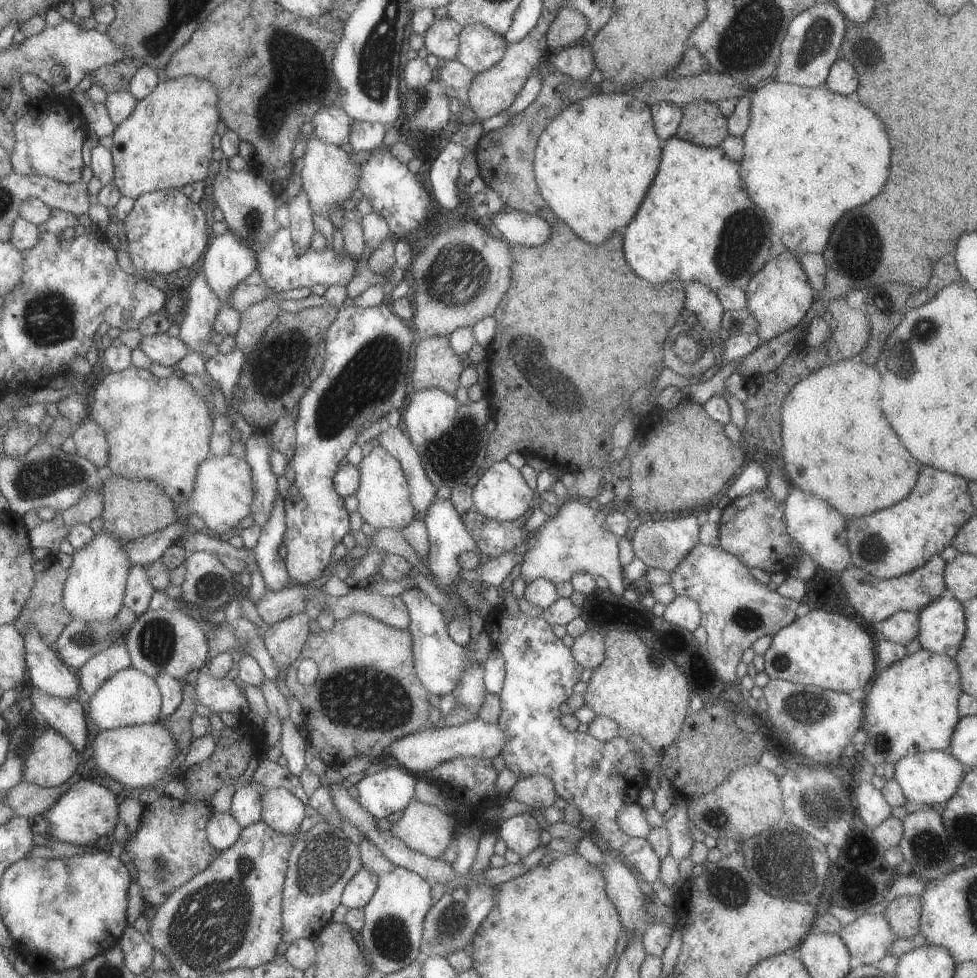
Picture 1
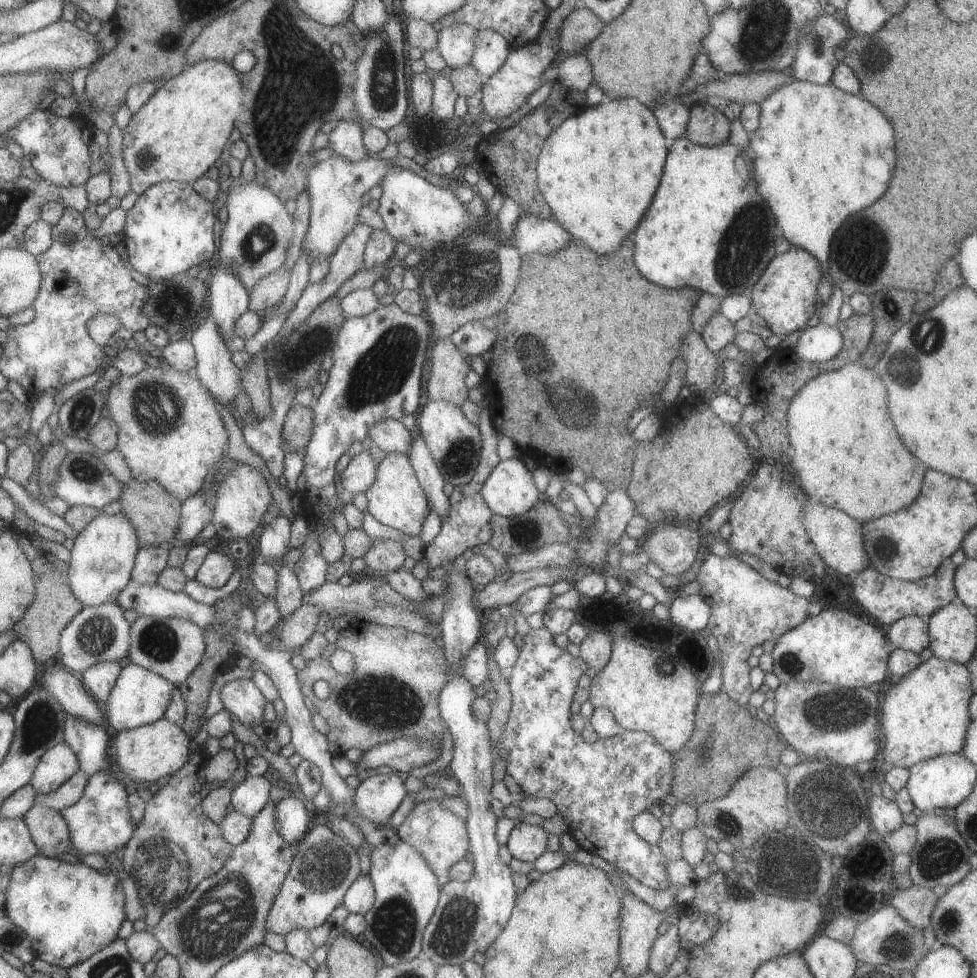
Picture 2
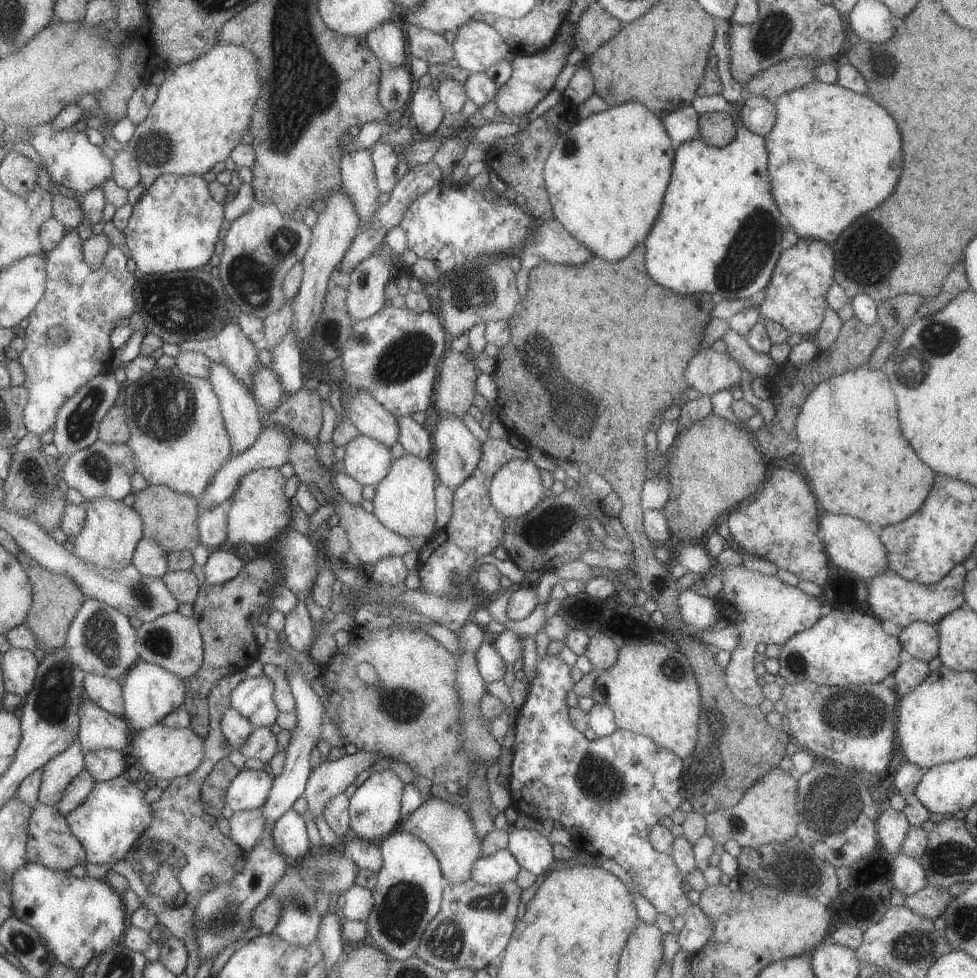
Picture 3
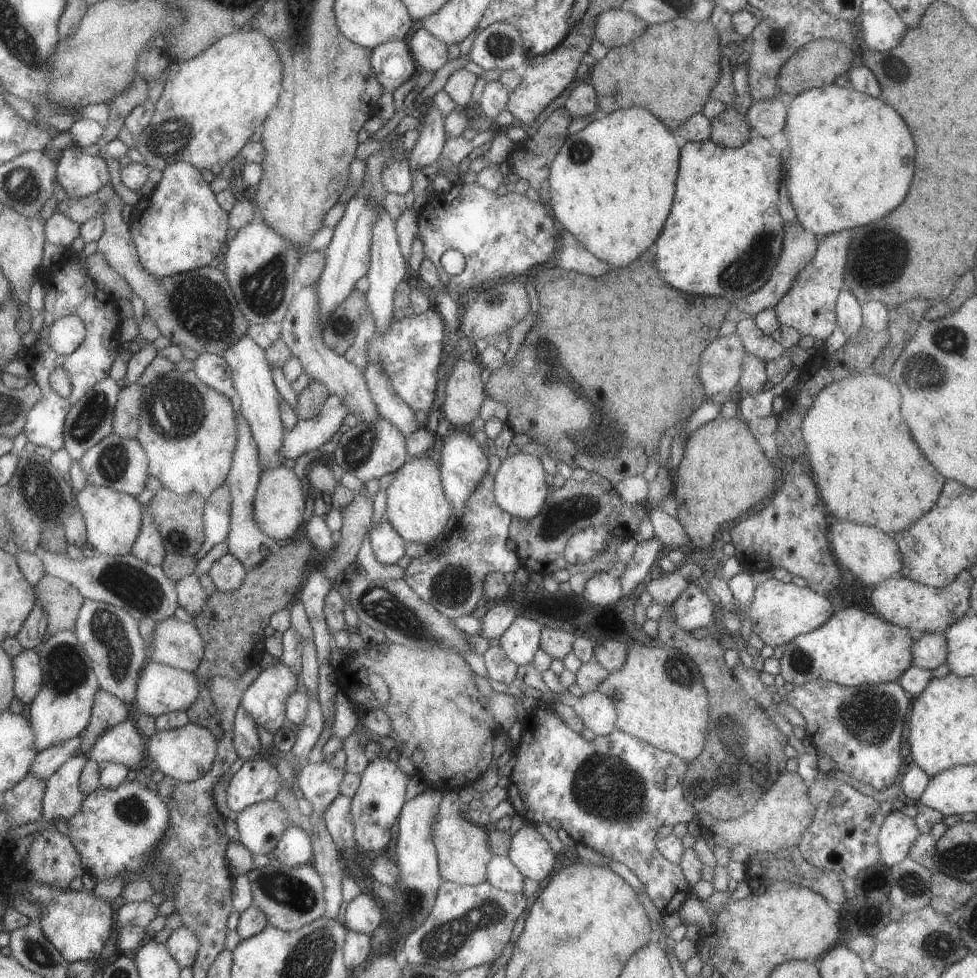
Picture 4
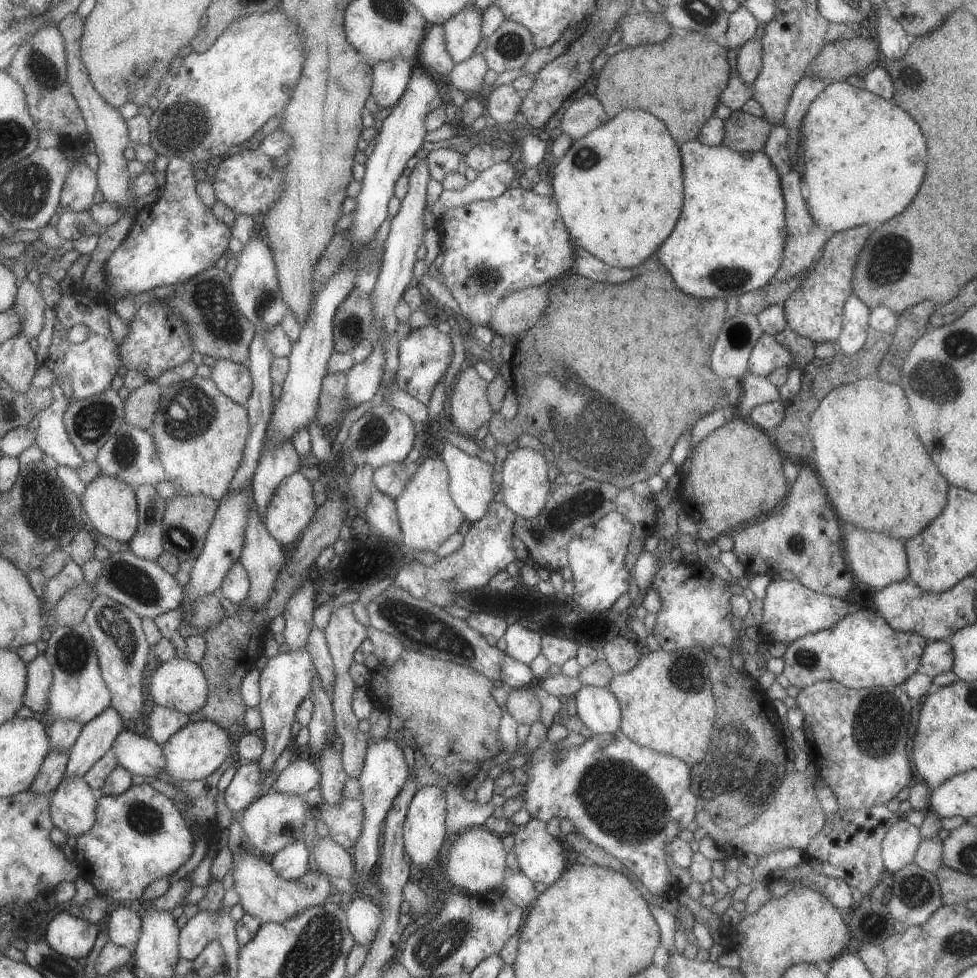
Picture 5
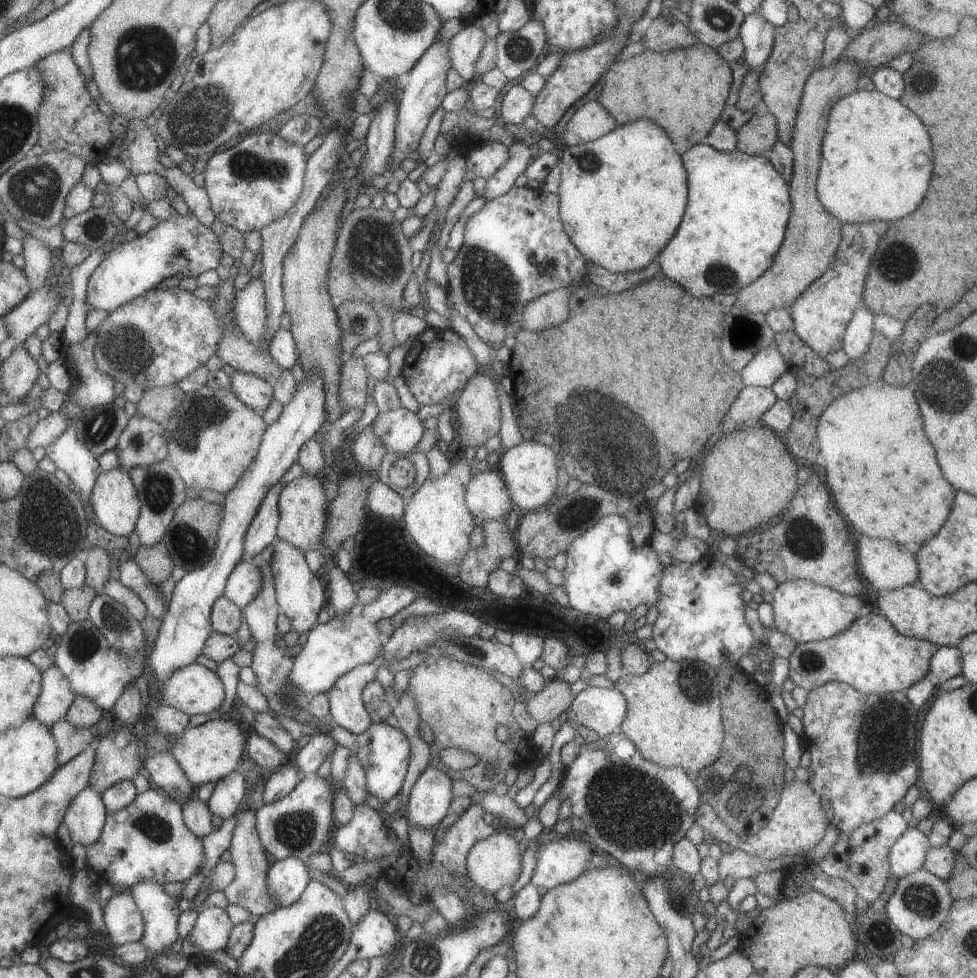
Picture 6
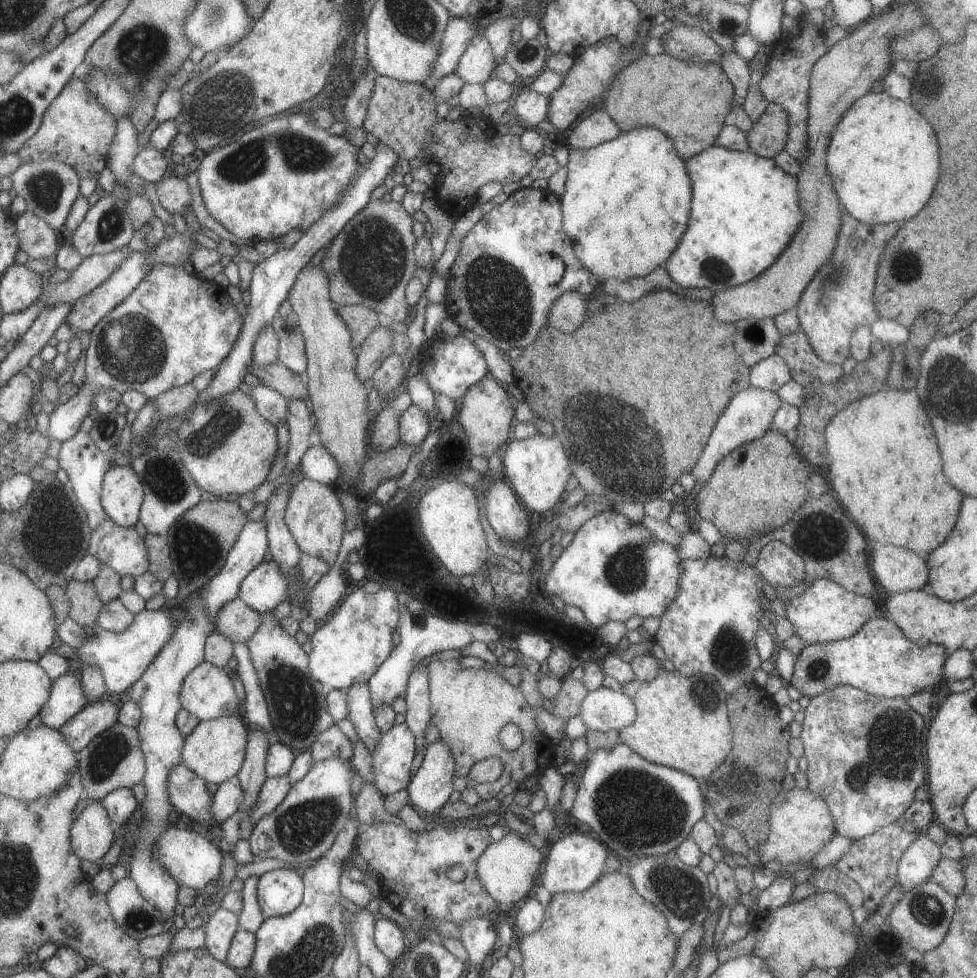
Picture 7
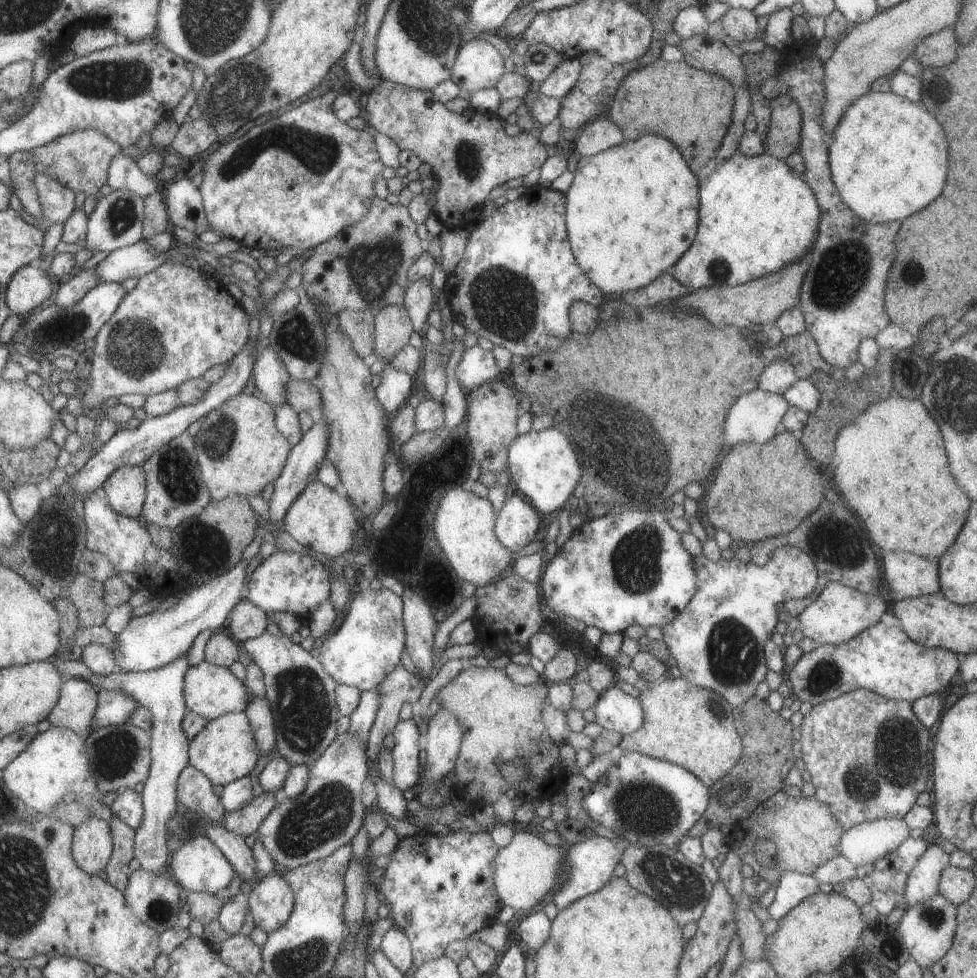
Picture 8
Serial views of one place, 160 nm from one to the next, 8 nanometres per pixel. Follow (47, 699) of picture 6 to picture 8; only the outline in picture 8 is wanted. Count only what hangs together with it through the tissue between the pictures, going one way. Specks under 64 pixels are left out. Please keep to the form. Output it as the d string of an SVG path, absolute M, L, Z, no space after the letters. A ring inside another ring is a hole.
M67 678L61 685L57 704L49 711L47 720L53 727L63 727L80 735L89 734L97 708L97 689L85 679Z

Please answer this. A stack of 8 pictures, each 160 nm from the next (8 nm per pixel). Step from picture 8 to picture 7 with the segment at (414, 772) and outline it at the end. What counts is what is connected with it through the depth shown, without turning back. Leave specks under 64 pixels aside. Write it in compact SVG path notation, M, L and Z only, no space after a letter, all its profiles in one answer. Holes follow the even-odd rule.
M405 723L381 733L374 750L369 752L375 788L382 795L393 794L409 784L415 749L414 734Z

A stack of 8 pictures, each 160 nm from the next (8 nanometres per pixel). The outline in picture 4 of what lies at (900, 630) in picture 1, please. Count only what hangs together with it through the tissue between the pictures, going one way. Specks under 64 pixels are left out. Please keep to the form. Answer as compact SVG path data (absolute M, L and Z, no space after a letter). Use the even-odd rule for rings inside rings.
M923 633L910 646L912 664L930 671L946 662L946 640L942 633Z

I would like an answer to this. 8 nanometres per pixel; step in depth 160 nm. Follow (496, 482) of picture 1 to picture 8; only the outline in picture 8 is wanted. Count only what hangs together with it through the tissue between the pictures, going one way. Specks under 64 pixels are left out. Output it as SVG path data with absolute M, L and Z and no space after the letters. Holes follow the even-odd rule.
M557 428L518 434L508 446L507 474L513 489L521 492L540 515L561 509L580 480L575 452Z

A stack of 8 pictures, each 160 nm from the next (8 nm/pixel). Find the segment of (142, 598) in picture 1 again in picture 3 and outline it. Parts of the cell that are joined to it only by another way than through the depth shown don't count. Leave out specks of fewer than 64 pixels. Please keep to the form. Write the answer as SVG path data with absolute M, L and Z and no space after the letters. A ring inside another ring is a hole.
M142 537L137 542L132 565L143 576L161 577L168 572L166 553L149 538Z

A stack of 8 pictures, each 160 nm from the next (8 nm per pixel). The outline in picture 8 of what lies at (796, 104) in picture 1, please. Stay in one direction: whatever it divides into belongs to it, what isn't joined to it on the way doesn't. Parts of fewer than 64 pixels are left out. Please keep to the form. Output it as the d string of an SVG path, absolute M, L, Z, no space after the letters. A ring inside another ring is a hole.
M869 90L843 111L827 147L831 180L841 200L867 224L901 222L941 194L947 174L947 142L941 126L920 100L913 102L891 91L880 93Z

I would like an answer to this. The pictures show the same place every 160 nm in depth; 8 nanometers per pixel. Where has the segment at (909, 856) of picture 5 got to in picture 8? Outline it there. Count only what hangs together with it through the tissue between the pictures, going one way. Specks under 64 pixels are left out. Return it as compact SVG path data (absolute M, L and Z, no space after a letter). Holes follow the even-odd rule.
M929 844L909 871L903 902L909 907L925 902L938 893L941 871L948 865L948 854L939 844Z

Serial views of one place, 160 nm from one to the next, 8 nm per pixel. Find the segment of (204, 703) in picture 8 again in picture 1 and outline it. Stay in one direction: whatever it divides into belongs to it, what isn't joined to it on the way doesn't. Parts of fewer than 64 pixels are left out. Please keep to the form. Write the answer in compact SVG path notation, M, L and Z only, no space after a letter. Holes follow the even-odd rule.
M131 666L118 670L89 697L87 716L100 730L156 723L160 718L160 692L154 677Z

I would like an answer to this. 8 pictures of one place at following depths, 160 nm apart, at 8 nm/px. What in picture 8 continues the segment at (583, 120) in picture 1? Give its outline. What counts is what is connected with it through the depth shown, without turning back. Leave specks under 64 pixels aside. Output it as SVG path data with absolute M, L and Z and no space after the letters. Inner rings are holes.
M661 136L637 137L633 141L624 140L621 144L588 157L577 157L576 171L566 196L565 224L571 252L583 271L583 274L602 292L619 296L622 293L636 291L653 282L662 272L670 271L677 259L691 246L698 227L698 180L697 176L687 166L680 150L669 140L661 140Z

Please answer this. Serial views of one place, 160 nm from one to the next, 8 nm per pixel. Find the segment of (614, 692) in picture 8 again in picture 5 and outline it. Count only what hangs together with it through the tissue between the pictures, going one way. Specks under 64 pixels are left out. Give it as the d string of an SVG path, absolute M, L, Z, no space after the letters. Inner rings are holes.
M581 686L574 703L576 716L593 734L613 734L620 728L620 706L607 686Z

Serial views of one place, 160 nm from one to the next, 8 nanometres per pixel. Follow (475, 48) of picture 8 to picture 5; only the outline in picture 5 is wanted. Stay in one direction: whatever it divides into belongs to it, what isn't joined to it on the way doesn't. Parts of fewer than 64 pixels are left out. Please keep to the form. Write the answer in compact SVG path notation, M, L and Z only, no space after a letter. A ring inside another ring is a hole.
M465 7L441 26L445 48L454 63L468 59L481 40L481 14L477 7Z

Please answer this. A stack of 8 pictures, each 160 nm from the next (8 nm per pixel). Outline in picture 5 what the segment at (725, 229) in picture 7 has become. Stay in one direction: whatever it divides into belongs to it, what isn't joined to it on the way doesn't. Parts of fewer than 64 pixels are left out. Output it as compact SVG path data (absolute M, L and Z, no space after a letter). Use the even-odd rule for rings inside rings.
M697 140L681 143L679 146L680 157L682 160L682 183L683 183L683 204L680 217L677 219L671 234L661 243L661 246L655 252L655 258L669 271L669 274L677 288L685 294L695 296L701 299L726 299L729 297L738 297L740 294L757 290L757 287L765 286L770 280L775 278L781 268L784 242L786 240L786 222L784 217L785 201L782 193L782 186L779 175L773 164L763 151L747 152L734 151L730 148L719 145L710 147L701 144Z

